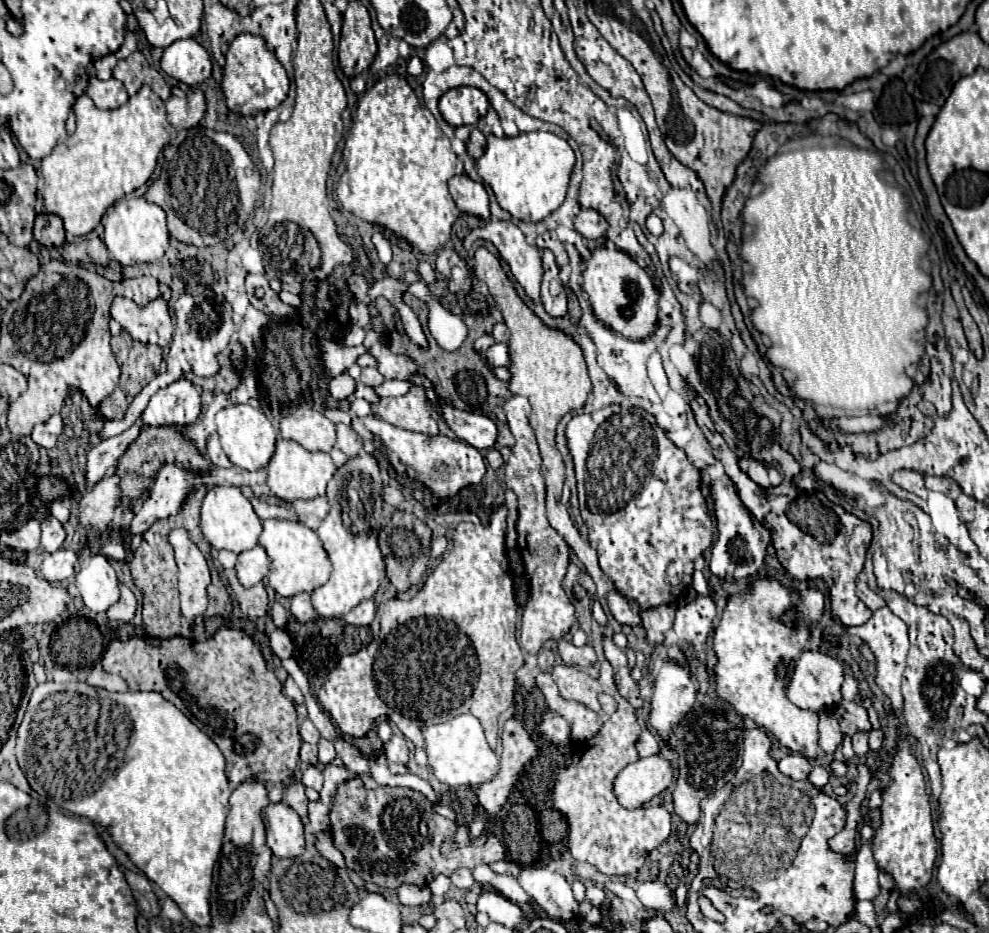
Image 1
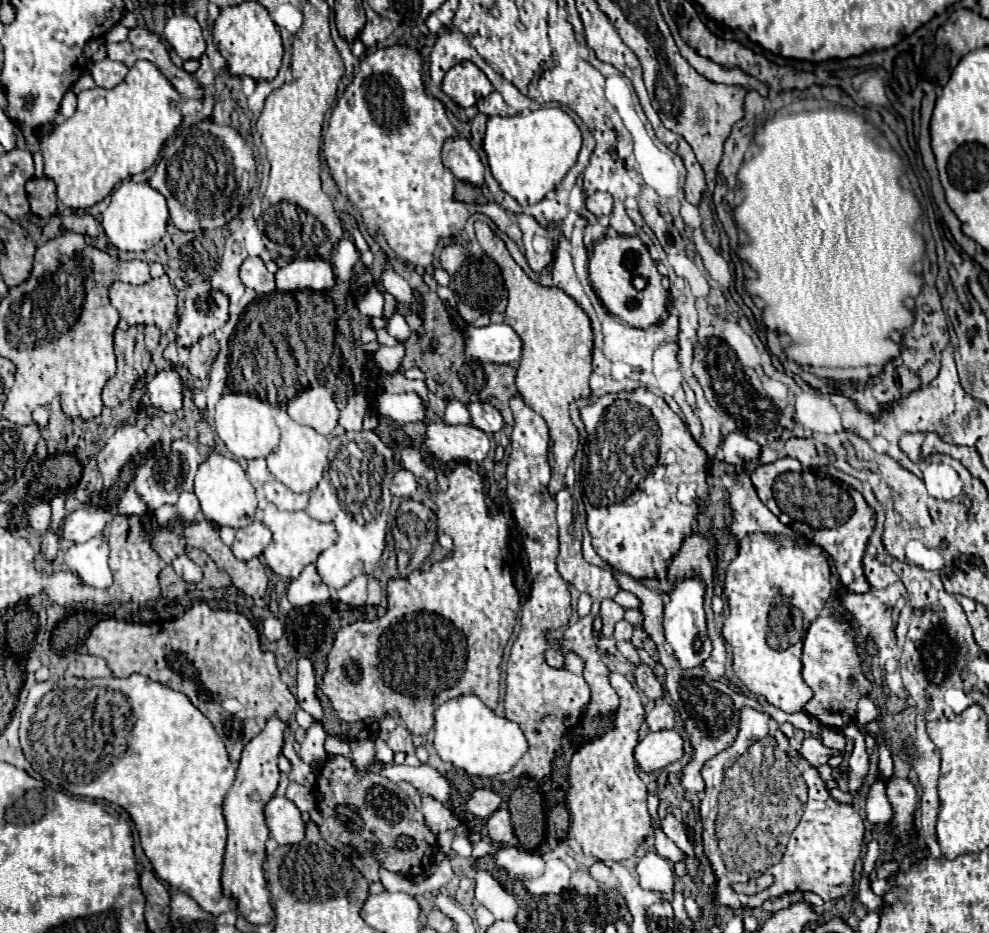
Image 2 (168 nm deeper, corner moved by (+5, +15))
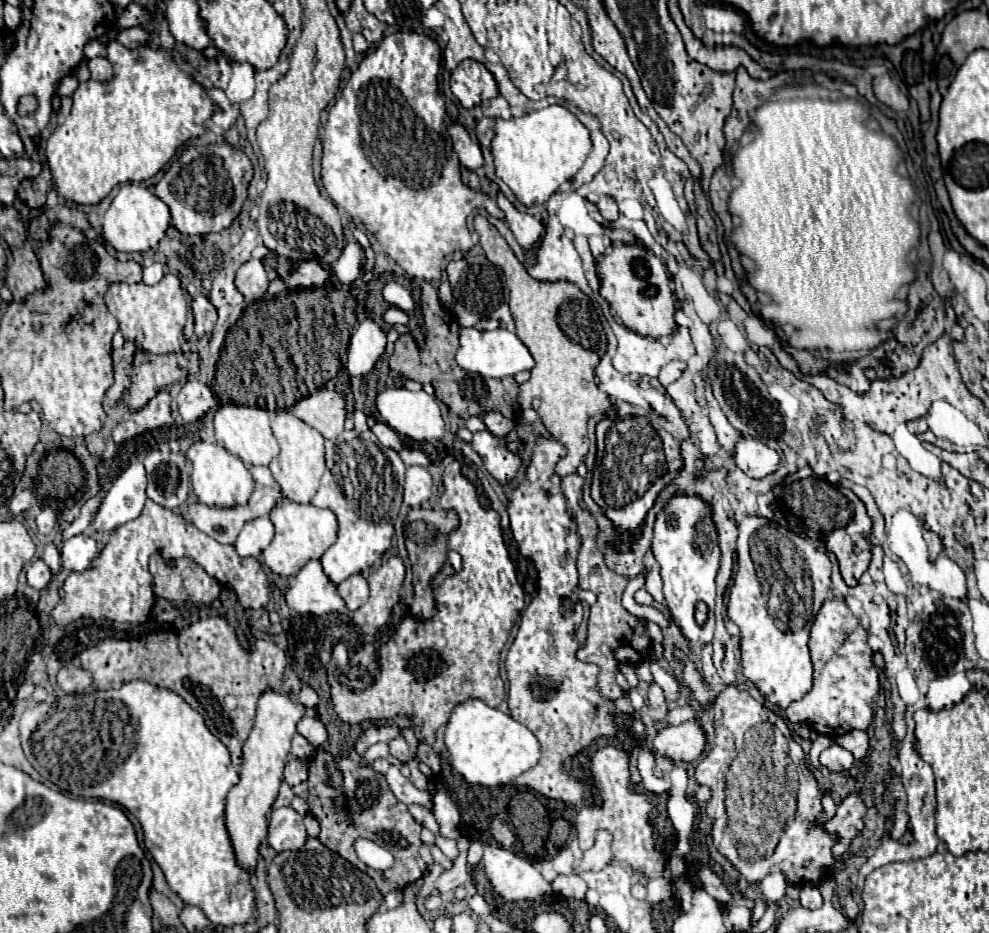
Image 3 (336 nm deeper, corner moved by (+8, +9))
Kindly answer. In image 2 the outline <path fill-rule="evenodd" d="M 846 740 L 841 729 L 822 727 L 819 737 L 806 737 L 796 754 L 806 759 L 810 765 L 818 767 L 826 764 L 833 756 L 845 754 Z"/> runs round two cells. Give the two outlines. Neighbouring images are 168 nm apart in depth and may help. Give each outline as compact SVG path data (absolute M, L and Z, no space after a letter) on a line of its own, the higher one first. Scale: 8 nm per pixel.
M822 727L819 739L822 741L824 746L828 746L828 748L835 748L840 751L841 754L845 754L847 738L845 738L841 729Z
M812 736L806 737L806 739L802 741L802 745L799 750L796 751L796 754L806 759L807 763L814 767L818 767L820 764L826 764L829 758L833 756L841 755L840 751L835 748L824 746L819 737L814 738Z

